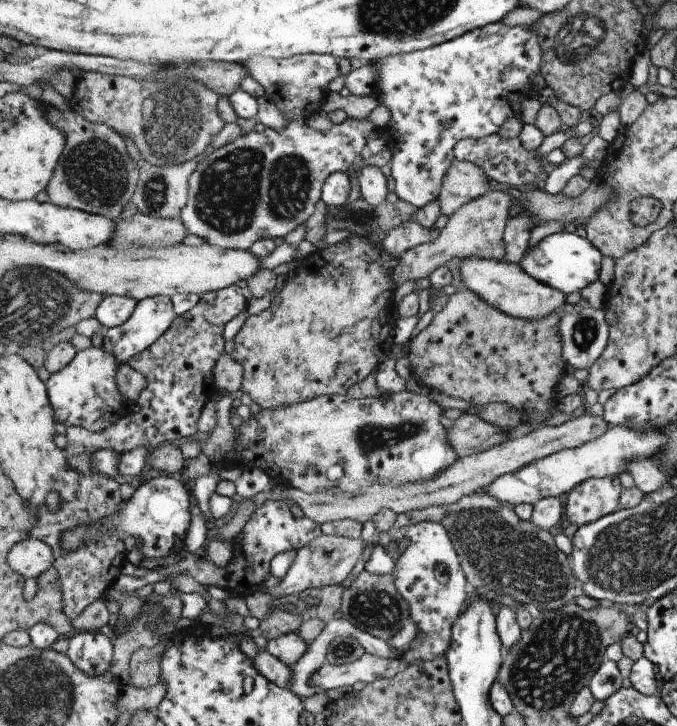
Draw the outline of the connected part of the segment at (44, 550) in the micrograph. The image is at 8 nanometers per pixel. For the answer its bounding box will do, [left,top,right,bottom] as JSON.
[8,536,54,579]

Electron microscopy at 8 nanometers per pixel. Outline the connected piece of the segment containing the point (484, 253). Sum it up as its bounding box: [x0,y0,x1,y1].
[392,190,513,286]

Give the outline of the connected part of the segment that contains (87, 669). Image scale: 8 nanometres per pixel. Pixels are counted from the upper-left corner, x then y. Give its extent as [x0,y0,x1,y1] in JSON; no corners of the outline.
[68,631,114,677]

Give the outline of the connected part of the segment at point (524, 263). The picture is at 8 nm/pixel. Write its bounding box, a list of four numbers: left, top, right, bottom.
[520,229,604,294]

